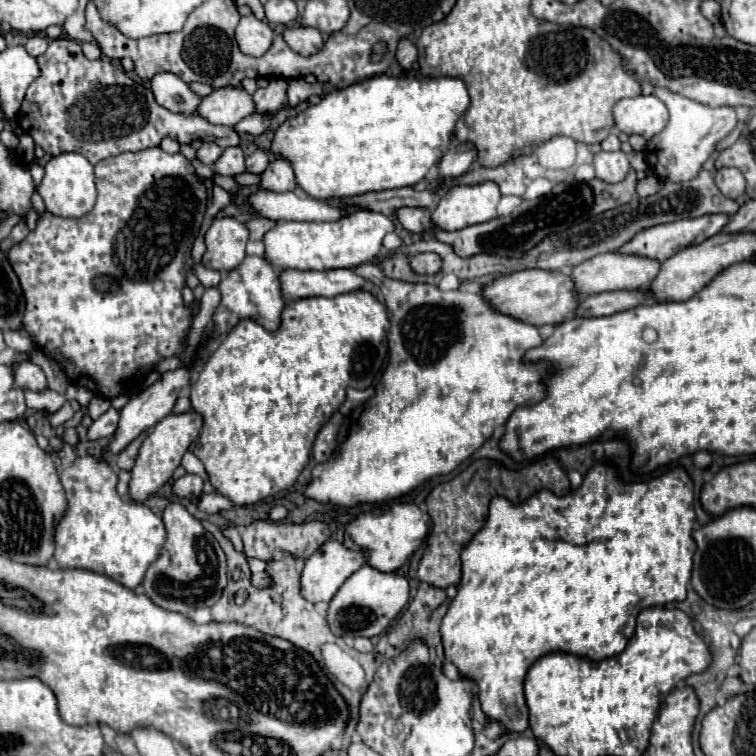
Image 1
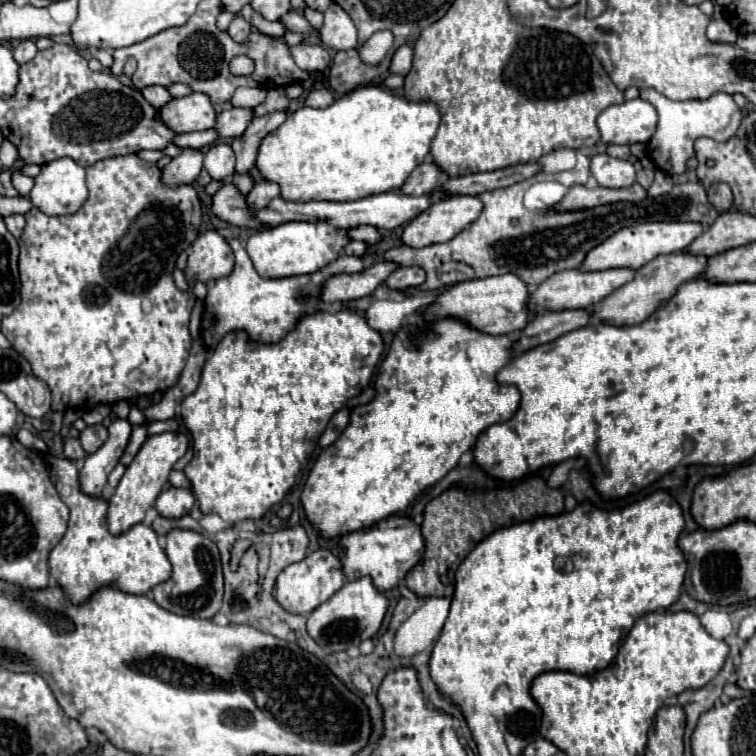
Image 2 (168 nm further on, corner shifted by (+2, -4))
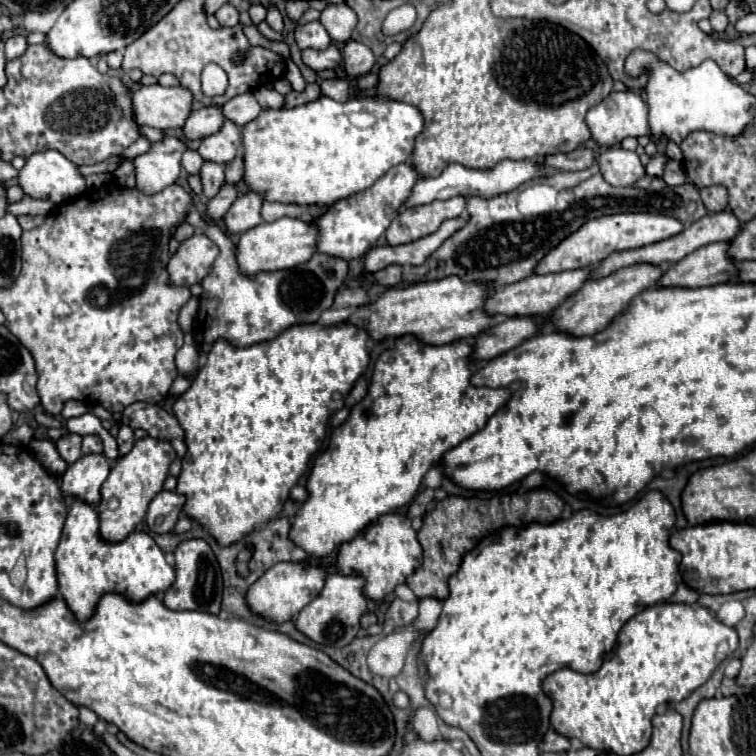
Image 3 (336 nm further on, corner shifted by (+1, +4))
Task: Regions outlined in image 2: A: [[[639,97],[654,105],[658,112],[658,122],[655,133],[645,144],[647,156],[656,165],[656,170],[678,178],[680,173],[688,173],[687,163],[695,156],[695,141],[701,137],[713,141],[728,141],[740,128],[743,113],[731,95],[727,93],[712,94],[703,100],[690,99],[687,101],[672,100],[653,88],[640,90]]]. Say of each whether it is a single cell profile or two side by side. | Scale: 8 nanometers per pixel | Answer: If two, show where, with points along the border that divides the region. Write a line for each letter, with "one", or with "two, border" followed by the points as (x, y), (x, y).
A: one

